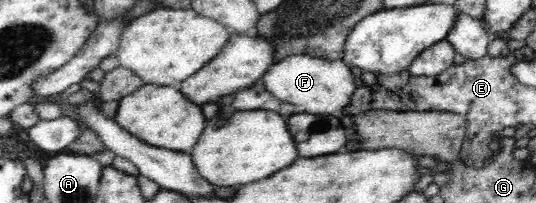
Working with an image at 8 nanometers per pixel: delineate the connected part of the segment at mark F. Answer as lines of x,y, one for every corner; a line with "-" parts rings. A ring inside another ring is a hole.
291,53
269,67
260,80
265,90
275,99
295,105
299,112
311,115
317,112
319,114
337,112
342,115
357,88
351,68
342,60
326,60
324,57
313,57
309,53

